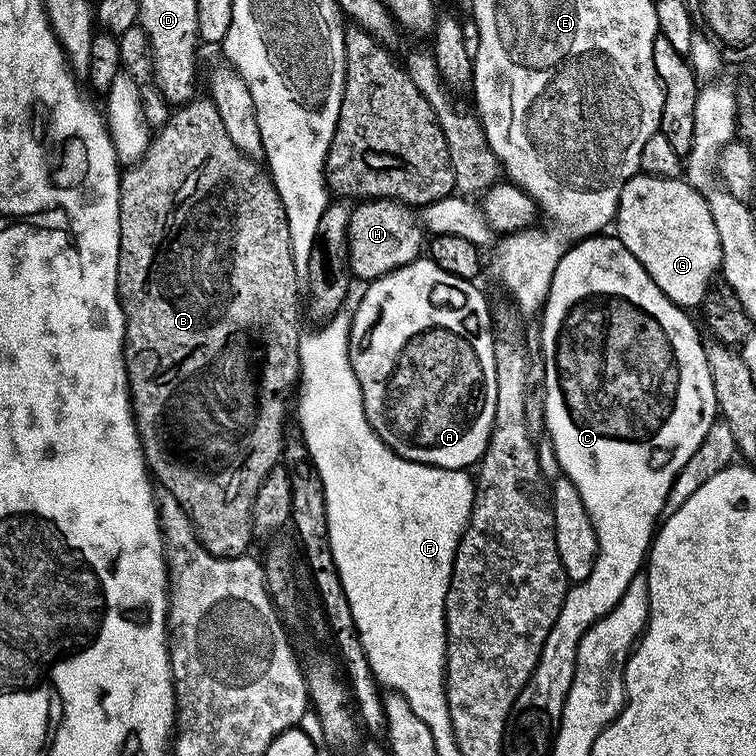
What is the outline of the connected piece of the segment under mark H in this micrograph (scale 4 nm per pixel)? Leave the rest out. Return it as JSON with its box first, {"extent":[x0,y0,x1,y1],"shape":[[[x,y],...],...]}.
{"extent":[348,199,426,282],"shape":[[[365,199],[352,208],[352,221],[348,224],[348,254],[350,272],[363,282],[371,282],[406,266],[410,262],[421,259],[426,248],[426,229],[420,222],[419,215],[409,205],[400,200]]]}

